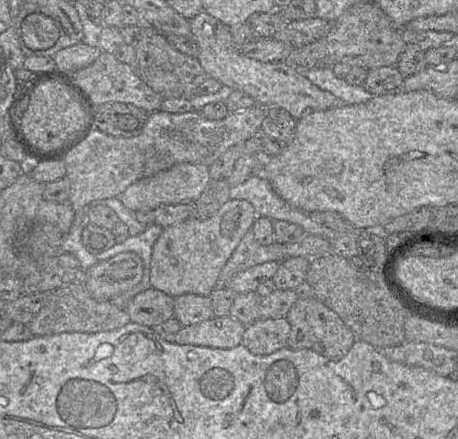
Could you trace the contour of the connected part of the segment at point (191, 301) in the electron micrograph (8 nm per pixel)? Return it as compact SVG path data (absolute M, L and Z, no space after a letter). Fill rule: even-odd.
M184 294L174 298L174 318L182 326L197 324L214 317L208 296Z

